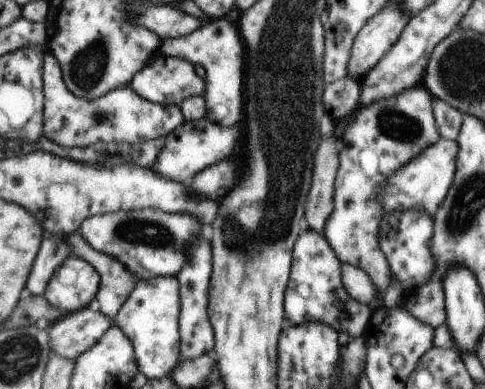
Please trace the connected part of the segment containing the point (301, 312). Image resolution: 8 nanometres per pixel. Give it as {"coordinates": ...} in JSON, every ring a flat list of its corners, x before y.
{"coordinates":[[307,230,303,236,299,236,293,250,291,282,285,290,284,309,291,324,321,321,332,326,338,334,347,332,351,339,366,334,366,324,372,310,369,306,354,301,346,293,341,282,340,268,340,260,323,235,315,236,315,232]]}

